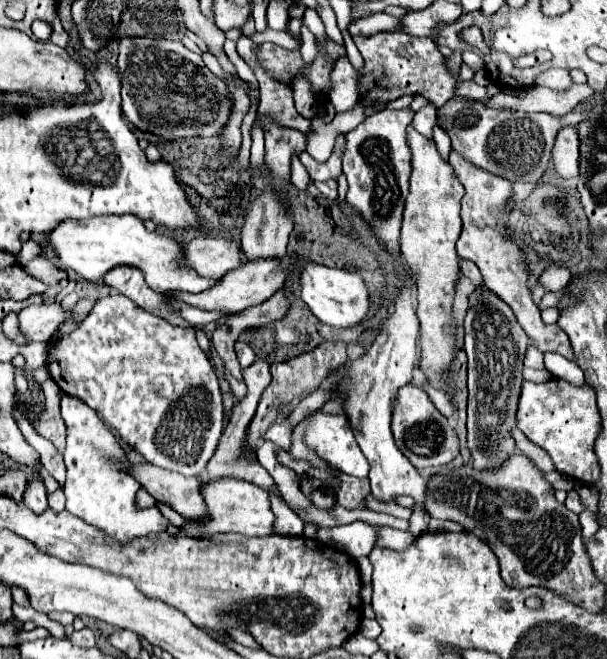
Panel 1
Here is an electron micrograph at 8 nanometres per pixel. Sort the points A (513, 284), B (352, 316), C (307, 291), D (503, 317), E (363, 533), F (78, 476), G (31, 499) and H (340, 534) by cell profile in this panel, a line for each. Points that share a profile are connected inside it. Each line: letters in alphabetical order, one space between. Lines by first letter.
A
B C
D
E H
F
G

